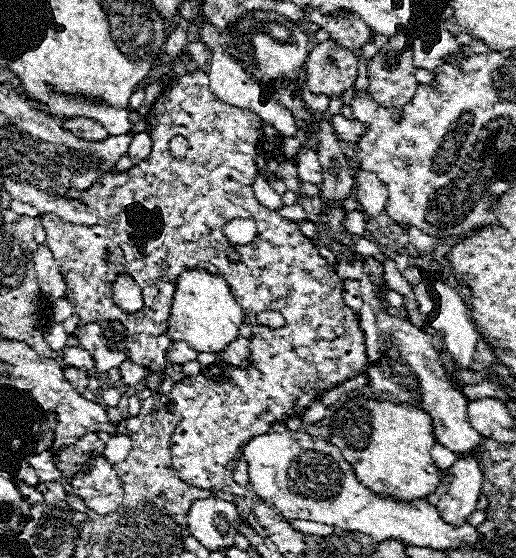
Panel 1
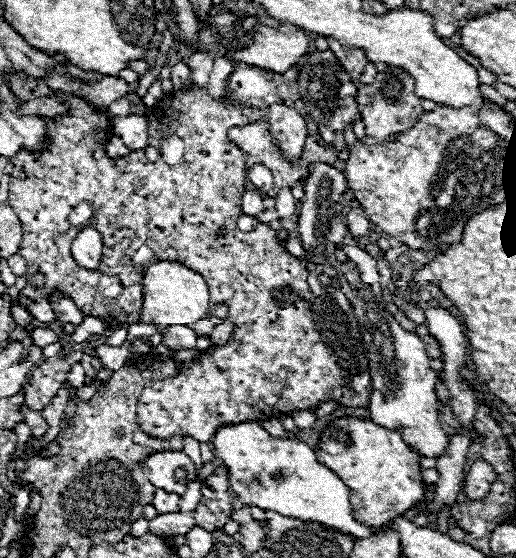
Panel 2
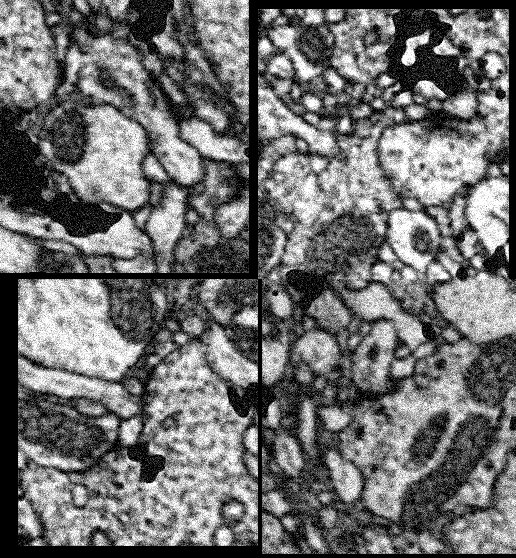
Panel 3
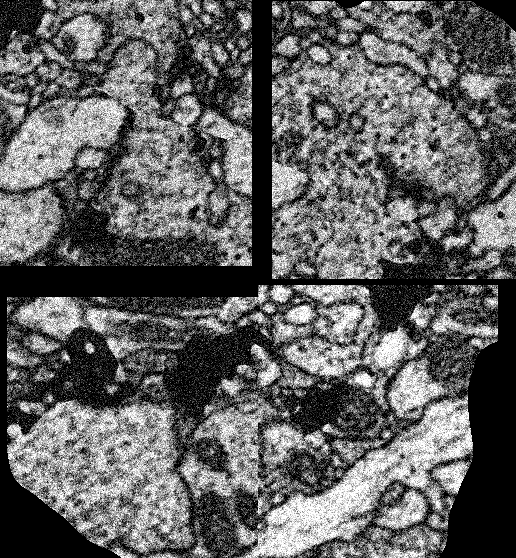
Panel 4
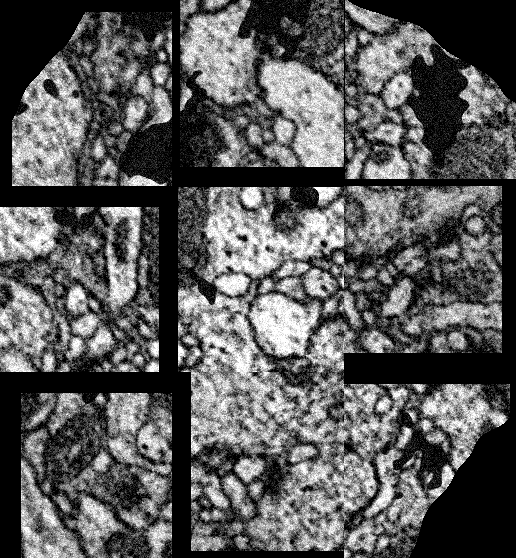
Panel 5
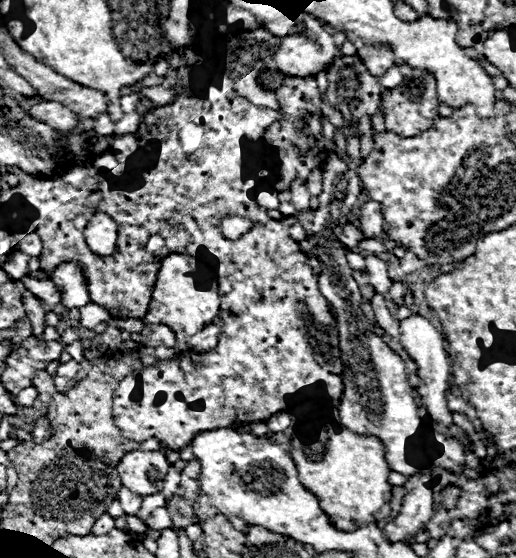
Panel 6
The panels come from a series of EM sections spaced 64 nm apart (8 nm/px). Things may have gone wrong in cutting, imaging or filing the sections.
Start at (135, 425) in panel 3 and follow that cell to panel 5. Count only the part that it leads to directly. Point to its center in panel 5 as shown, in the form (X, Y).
(249, 467)

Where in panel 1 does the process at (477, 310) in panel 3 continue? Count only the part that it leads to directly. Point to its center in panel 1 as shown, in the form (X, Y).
(500, 12)

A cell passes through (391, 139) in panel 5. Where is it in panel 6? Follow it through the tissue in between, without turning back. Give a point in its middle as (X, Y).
(131, 503)

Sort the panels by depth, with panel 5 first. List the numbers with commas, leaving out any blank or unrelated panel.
5, 4, 2, 6, 1, 3

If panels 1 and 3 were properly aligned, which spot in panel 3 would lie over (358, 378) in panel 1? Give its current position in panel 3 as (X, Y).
(71, 90)

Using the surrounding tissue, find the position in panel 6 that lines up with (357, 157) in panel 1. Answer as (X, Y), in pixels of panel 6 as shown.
(364, 175)

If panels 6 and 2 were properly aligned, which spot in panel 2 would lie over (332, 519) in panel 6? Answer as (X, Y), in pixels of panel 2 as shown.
(364, 510)

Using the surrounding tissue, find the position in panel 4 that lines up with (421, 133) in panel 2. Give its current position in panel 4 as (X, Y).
(260, 476)

